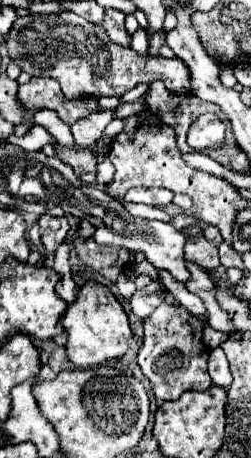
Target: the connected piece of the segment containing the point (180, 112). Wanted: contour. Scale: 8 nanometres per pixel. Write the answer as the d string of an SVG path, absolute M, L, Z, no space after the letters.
M155 81L149 85L149 97L147 97L149 111L155 113L163 123L171 125L177 133L177 147L185 153L191 147L187 145L187 131L191 129L191 123L207 113L209 109L219 115L217 105L209 105L205 101L199 101L195 95L173 95L165 89L161 81Z

